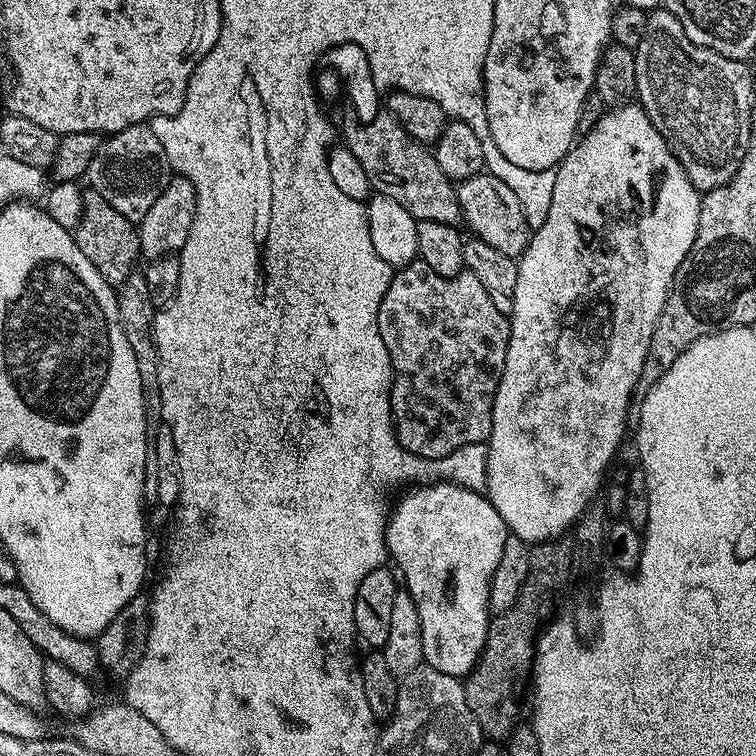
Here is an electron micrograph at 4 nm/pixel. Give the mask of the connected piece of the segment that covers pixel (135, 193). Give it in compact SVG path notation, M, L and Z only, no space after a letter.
M147 123L135 124L121 132L111 133L101 143L98 154L90 162L86 173L91 191L102 194L118 214L126 219L139 222L146 218L146 210L158 202L162 190L166 190L174 173L168 164L166 150L162 150L162 142L154 138L154 130Z

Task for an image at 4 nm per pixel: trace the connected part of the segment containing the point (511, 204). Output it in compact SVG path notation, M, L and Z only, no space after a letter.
M491 174L472 176L468 180L459 181L455 185L456 197L460 203L460 214L463 223L473 228L479 239L485 240L494 250L502 250L502 254L518 258L528 248L530 229L522 202L518 202L518 194L502 178Z

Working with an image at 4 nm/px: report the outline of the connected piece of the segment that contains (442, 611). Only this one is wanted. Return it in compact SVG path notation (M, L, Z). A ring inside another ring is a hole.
M428 482L405 492L393 508L391 505L386 520L388 555L394 564L396 560L403 587L418 606L424 664L463 678L484 649L490 619L490 578L510 533L483 492L451 482Z

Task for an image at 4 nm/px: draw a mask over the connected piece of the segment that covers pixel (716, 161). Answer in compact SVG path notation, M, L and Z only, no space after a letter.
M663 6L648 12L646 34L634 51L636 54L636 96L638 103L640 107L647 110L650 122L654 122L654 126L664 135L669 145L674 146L676 158L683 163L684 173L688 175L689 182L701 194L728 184L730 178L734 178L734 174L746 154L750 138L754 135L754 128L752 128L752 72L747 68L749 65L743 60L731 60L714 50L690 42L690 38L686 38L686 30L682 30L682 22L678 22L678 18L674 18L674 14L670 14L667 8Z

